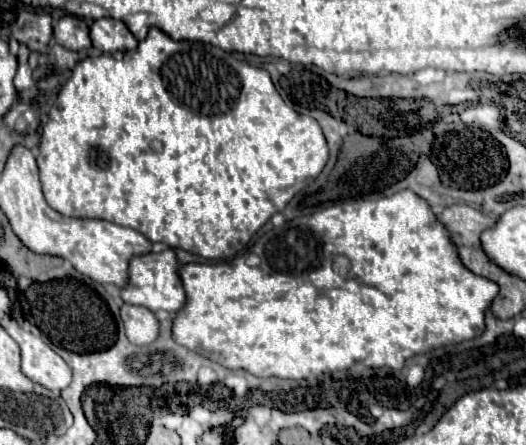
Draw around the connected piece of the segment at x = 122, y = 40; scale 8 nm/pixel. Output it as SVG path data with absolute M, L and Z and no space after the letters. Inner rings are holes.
M97 19L89 29L93 47L101 53L115 53L115 51L131 51L137 47L137 39L125 27L123 21L115 19Z

